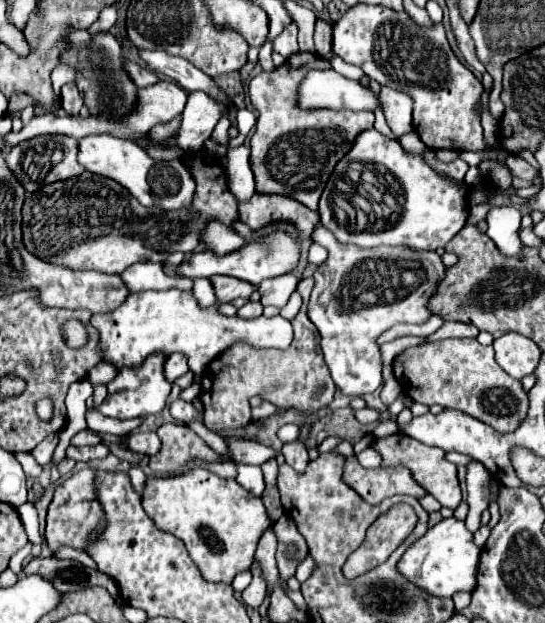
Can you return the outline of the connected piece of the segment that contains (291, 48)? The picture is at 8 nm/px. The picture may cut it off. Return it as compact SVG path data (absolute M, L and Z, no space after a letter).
M292 22L292 26L274 40L274 52L284 52L284 58L290 58L290 54L296 54L298 52L296 34L298 34L298 26L296 22Z

